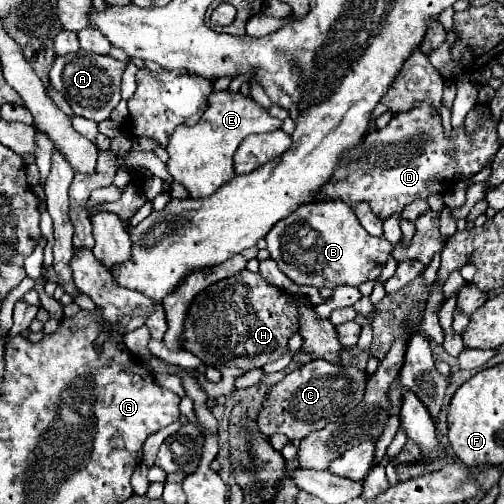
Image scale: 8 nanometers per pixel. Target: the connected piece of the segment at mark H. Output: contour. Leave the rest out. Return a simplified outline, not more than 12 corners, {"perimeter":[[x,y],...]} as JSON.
{"perimeter":[[242,270],[192,300],[182,348],[220,398],[278,360],[298,306]]}

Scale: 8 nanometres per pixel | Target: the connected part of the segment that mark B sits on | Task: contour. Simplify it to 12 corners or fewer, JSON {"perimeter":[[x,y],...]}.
{"perimeter":[[342,200],[274,224],[270,258],[294,284],[360,286],[392,250]]}

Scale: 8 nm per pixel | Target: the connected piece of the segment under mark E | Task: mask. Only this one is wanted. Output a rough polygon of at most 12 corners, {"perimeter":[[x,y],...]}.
{"perimeter":[[214,90],[168,138],[168,172],[192,198],[234,178],[234,152],[282,128],[250,96]]}

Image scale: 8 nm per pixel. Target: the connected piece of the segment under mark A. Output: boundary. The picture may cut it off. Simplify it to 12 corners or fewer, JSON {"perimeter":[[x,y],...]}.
{"perimeter":[[78,50],[50,84],[76,116],[102,122],[120,102],[126,62]]}

